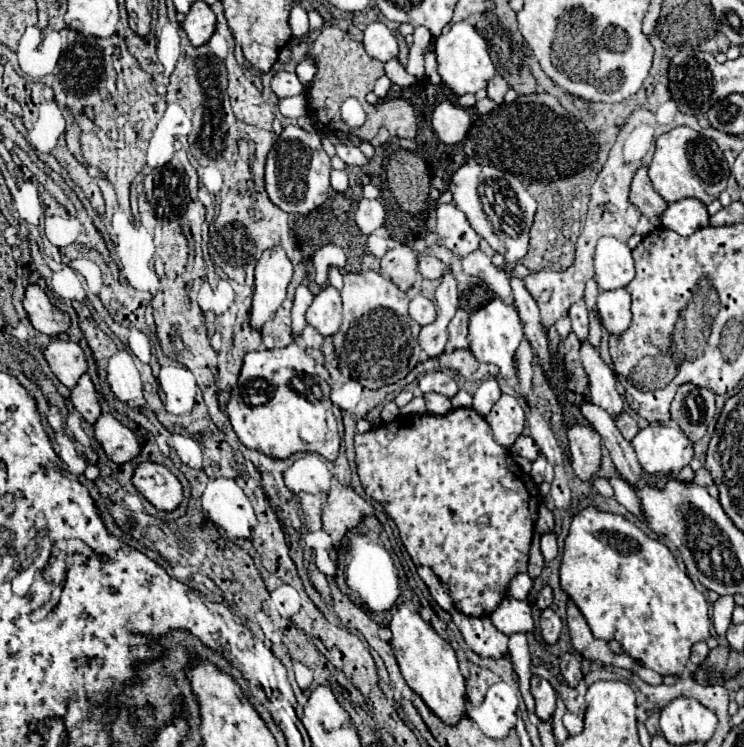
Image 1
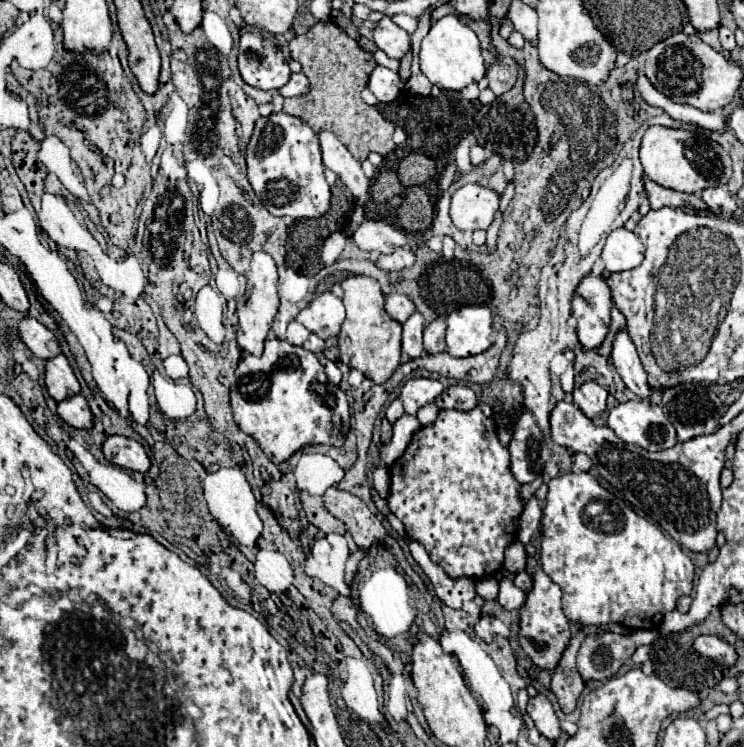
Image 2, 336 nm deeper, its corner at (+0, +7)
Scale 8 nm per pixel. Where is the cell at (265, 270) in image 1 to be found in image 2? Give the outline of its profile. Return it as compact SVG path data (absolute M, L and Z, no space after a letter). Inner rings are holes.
M258 251L252 255L252 263L250 263L250 271L248 271L248 287L244 297L238 301L238 319L240 319L240 327L238 327L238 345L252 353L252 355L260 355L264 349L264 339L272 327L274 315L278 313L278 293L276 293L276 283L278 283L278 269L276 263L272 259L272 255Z

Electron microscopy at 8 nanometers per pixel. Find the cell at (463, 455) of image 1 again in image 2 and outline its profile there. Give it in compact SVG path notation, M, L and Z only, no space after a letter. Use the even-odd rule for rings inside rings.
M472 409L472 411L440 411L438 413L438 419L432 423L432 425L426 425L422 427L420 431L414 433L410 445L406 447L404 455L396 461L392 473L390 473L390 493L386 497L388 501L388 507L390 511L404 523L404 529L408 531L408 535L418 541L420 545L424 545L424 549L428 551L430 559L434 563L438 563L448 577L452 579L460 579L460 577L468 577L472 581L482 581L486 577L492 577L494 573L498 573L502 569L502 563L504 563L504 551L508 545L512 545L516 541L516 535L518 535L518 525L520 525L520 515L524 511L524 499L520 497L520 483L516 481L516 477L512 477L512 471L508 469L508 449L500 445L498 441L498 427L496 427L496 421L492 417L486 417L480 409Z

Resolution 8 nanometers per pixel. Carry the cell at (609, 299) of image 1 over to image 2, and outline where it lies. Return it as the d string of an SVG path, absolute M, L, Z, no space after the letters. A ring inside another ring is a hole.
M620 329L614 337L612 343L612 363L616 367L616 371L620 373L620 377L624 379L626 387L636 393L638 397L648 397L650 395L650 387L646 383L646 371L638 359L636 347L632 343L632 339L628 337L626 329Z

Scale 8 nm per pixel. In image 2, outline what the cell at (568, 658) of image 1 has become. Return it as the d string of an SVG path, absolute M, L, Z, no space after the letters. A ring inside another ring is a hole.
M586 627L584 631L578 631L576 637L568 643L566 651L562 653L562 659L552 675L552 685L550 689L554 691L554 695L558 697L558 703L560 703L560 709L564 713L572 713L576 703L578 703L578 697L584 689L584 681L576 669L576 653L582 645L582 639L584 635L588 635L592 631L592 627Z

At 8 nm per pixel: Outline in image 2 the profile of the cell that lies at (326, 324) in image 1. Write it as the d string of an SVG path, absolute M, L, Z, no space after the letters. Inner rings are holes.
M326 291L318 295L314 301L310 301L298 313L296 321L300 321L308 331L320 335L322 339L328 339L340 333L340 325L344 321L344 305L338 297Z

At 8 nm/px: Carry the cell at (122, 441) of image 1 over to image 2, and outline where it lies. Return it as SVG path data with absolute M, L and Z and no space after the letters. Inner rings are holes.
M74 395L66 401L58 403L58 415L64 423L78 427L78 429L92 429L94 427L94 415L90 413L88 401L84 395Z

